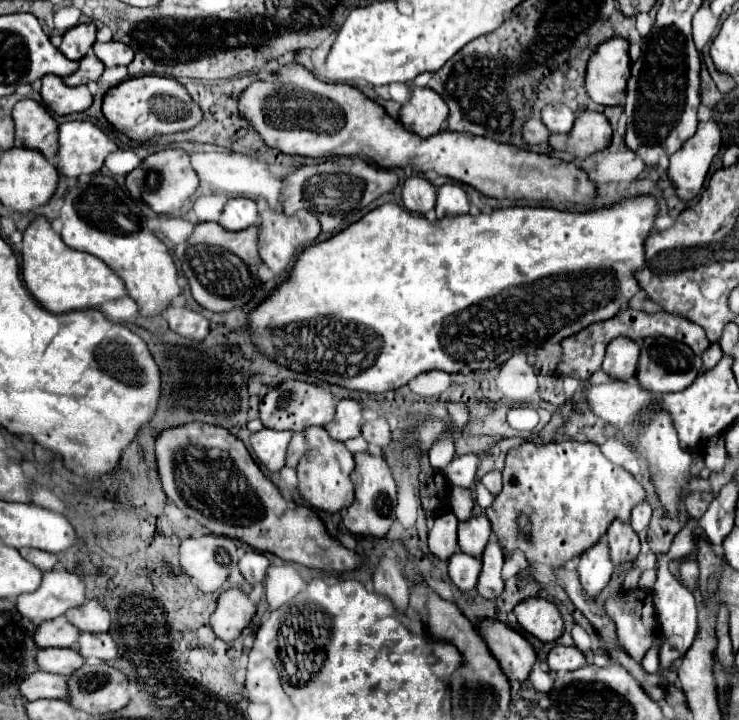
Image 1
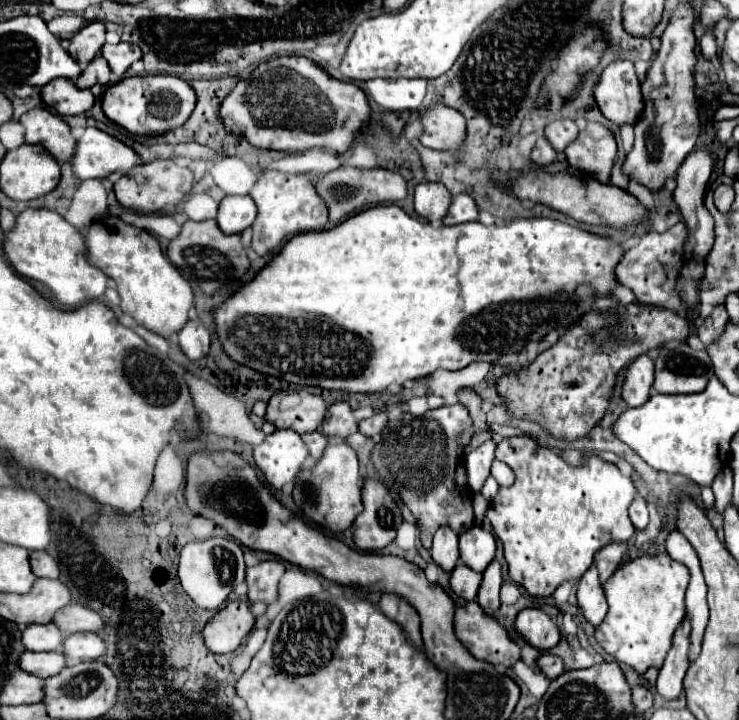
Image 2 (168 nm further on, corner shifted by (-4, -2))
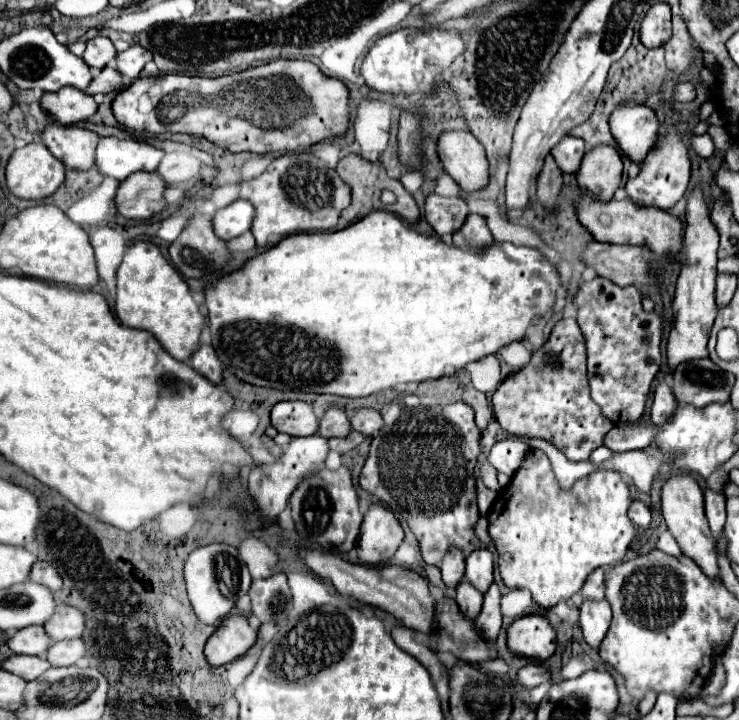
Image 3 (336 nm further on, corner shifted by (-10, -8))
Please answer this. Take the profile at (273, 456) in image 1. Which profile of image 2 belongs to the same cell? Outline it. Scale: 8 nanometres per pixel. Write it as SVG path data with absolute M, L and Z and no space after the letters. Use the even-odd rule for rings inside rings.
M276 430L254 448L256 466L276 490L296 478L306 456L308 448L296 430Z

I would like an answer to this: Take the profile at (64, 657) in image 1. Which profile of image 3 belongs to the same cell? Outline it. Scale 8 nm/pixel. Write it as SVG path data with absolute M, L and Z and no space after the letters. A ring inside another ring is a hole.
M10 656L4 664L4 670L24 678L24 680L38 680L48 668L48 660L46 658L38 658L38 656Z

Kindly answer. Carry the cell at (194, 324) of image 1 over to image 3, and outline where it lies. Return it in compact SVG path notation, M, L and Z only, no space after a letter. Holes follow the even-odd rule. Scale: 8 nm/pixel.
M200 342L198 348L190 356L190 366L200 372L204 378L208 378L212 384L220 384L222 380L222 366L214 352L214 348L206 342Z

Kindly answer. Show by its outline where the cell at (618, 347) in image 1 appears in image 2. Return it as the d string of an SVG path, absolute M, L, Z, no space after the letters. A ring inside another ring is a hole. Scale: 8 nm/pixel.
M642 354L634 360L634 364L626 372L622 388L624 402L632 408L646 404L650 398L652 384L654 384L654 362L646 354Z

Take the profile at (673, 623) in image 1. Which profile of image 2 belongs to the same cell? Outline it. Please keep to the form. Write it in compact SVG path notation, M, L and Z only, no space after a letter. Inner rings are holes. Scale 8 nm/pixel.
M684 618L684 622L678 626L676 636L674 636L674 646L666 656L664 666L660 668L658 680L656 680L656 690L660 698L664 700L674 700L682 694L682 680L688 670L688 642L690 640L690 620Z

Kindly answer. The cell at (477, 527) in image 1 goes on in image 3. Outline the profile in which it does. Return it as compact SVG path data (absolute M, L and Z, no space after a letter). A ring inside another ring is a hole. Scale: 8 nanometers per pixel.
M482 546L466 558L466 580L480 592L486 592L494 580L494 554Z

